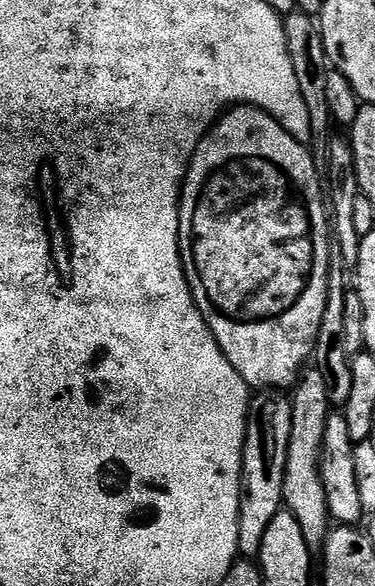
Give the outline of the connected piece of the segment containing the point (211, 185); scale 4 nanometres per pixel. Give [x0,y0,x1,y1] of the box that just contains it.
[179,106,330,390]

